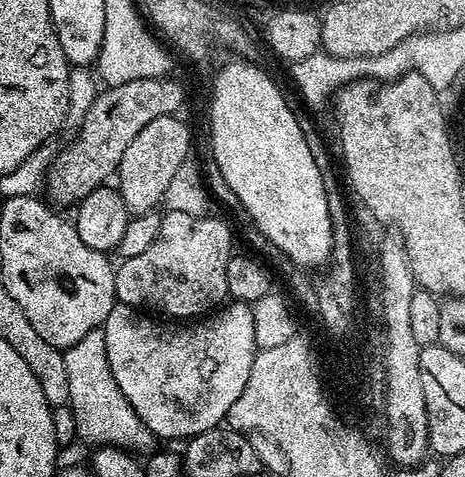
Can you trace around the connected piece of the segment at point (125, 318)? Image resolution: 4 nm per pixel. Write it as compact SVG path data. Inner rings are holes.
M232 300L223 308L187 324L165 324L143 316L148 317L137 307L117 302L114 308L110 308L110 316L106 316L103 324L110 372L122 390L122 395L126 396L134 412L141 418L142 424L157 439L179 440L187 440L198 432L206 432L221 425L227 419L230 408L234 408L234 400L242 396L242 388L246 388L246 380L250 380L250 368L254 368L258 353L256 318L252 315L251 305Z

